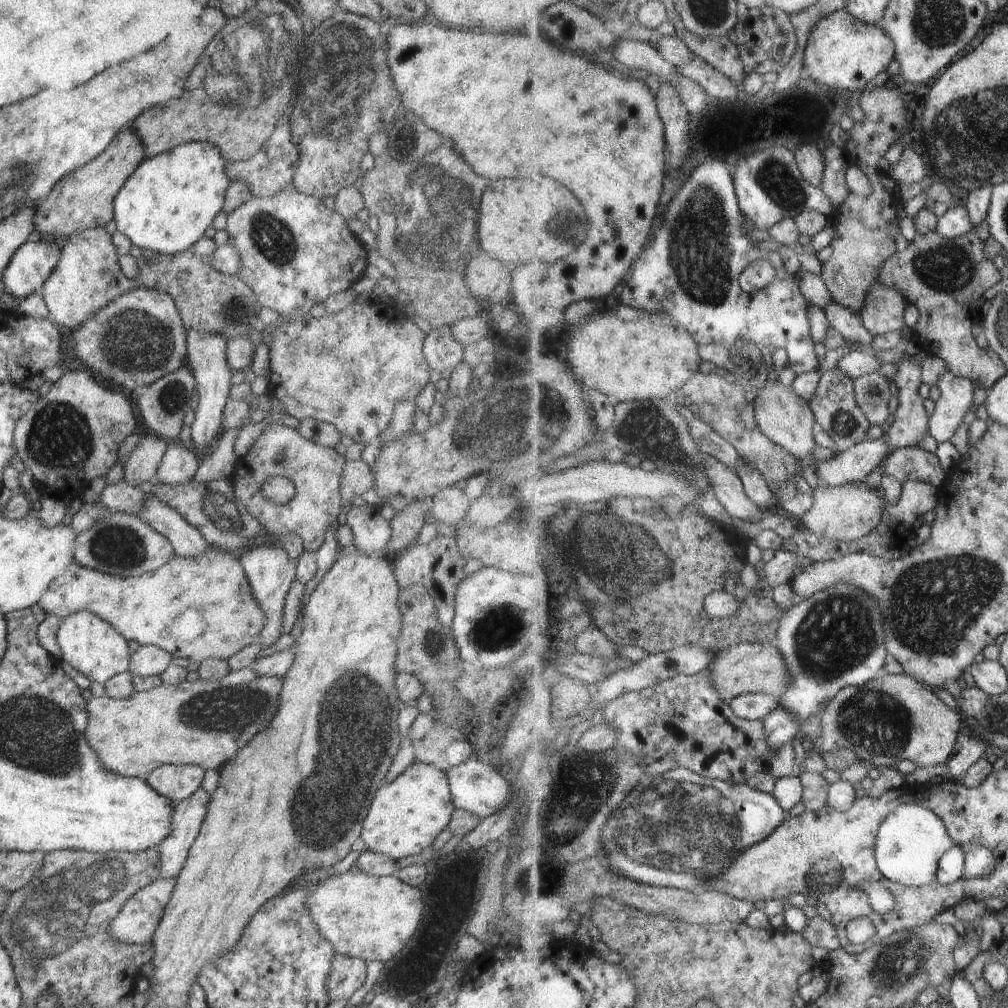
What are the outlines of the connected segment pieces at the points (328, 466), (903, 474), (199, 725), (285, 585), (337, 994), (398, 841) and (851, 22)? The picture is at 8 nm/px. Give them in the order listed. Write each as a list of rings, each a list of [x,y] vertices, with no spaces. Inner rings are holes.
[[[266,423],[248,454],[237,459],[230,482],[235,495],[267,531],[279,536],[296,533],[303,540],[304,549],[317,551],[324,542],[326,529],[330,524],[337,526],[345,508],[340,494],[340,477],[345,461],[344,455],[332,447],[324,447],[302,437],[296,427]],[[278,475],[288,478],[295,486],[296,493],[287,504],[277,505],[260,493],[262,484]]]
[[[918,445],[893,450],[884,469],[884,475],[891,476],[903,485],[909,480],[929,482],[942,487],[948,472],[942,468],[940,458]]]
[[[251,666],[230,671],[220,680],[160,685],[156,688],[134,692],[125,699],[93,697],[87,704],[86,740],[95,750],[99,763],[106,769],[124,777],[143,778],[159,765],[196,765],[204,771],[220,770],[239,748],[253,739],[274,716],[279,707],[282,679],[259,675]]]
[[[271,543],[254,545],[244,550],[244,554],[241,555],[239,561],[249,580],[253,597],[265,614],[265,622],[255,645],[258,648],[267,647],[275,643],[282,636],[280,629],[284,599],[286,598],[290,584],[297,578],[297,562],[291,559],[282,547]]]
[[[336,953],[331,962],[331,971],[327,980],[330,1002],[348,1000],[366,980],[367,963],[362,959],[347,957]]]
[[[415,760],[391,784],[382,785],[373,798],[361,829],[367,850],[393,859],[408,858],[428,848],[444,828],[453,813],[453,798],[445,771]]]
[[[847,8],[839,10],[817,23],[812,31],[807,52],[806,76],[828,84],[839,92],[862,91],[866,84],[876,80],[890,68],[897,58],[897,44],[892,35],[880,24],[862,22]]]

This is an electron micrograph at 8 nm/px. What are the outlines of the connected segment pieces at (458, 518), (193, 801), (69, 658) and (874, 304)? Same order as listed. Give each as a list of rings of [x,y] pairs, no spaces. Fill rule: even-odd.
[[[454,486],[446,487],[440,489],[429,501],[428,509],[438,522],[458,525],[462,522],[471,501],[464,490]]]
[[[200,786],[192,796],[173,802],[172,835],[154,848],[161,858],[160,877],[171,879],[180,874],[191,844],[198,836],[209,800],[210,795]]]
[[[78,611],[67,616],[60,624],[56,640],[61,650],[58,660],[68,662],[74,670],[82,672],[94,681],[104,684],[114,675],[129,672],[131,655],[128,641],[112,624],[96,614]]]
[[[878,280],[869,291],[861,313],[865,328],[873,335],[902,330],[907,324],[905,312],[909,302],[902,291],[890,288]]]

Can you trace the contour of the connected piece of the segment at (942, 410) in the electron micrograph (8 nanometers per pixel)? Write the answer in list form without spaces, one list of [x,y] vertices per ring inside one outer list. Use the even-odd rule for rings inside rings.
[[[952,372],[945,374],[938,384],[942,389],[933,414],[930,416],[928,433],[938,444],[952,440],[962,426],[966,414],[974,406],[976,388],[972,379]]]

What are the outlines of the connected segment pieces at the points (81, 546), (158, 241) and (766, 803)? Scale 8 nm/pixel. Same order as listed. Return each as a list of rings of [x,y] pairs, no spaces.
[[[111,512],[86,532],[78,534],[73,545],[73,562],[117,577],[137,577],[164,566],[176,556],[170,541],[129,513]]]
[[[192,142],[176,146],[164,154],[144,160],[128,177],[122,188],[116,194],[113,202],[113,220],[117,229],[143,250],[150,250],[173,256],[192,246],[223,210],[226,189],[231,183],[225,171],[228,162],[211,142]]]
[[[686,767],[675,768],[667,773],[660,773],[652,782],[643,780],[630,792],[630,796],[620,804],[620,808],[612,814],[612,818],[610,818],[610,822],[608,822],[608,826],[604,830],[604,852],[601,853],[601,858],[604,862],[604,853],[608,852],[608,854],[605,854],[605,858],[609,866],[637,883],[650,884],[655,887],[676,887],[677,889],[695,892],[708,891],[708,882],[724,875],[725,871],[728,871],[729,867],[733,866],[734,860],[742,852],[751,849],[772,836],[775,830],[784,824],[787,816],[788,812],[784,810],[775,794],[768,794],[756,789],[750,786],[748,782],[736,783],[730,780],[713,779],[712,777],[702,776]]]

